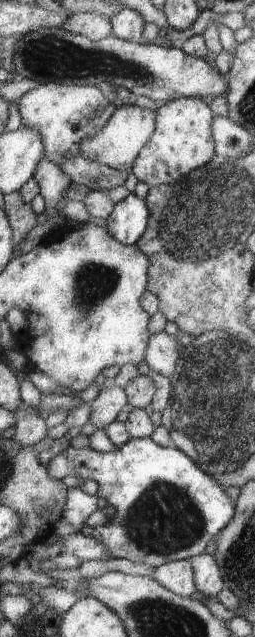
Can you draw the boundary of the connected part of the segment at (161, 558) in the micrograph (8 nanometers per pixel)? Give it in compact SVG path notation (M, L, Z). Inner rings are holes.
M131 438L123 447L108 453L99 453L90 447L76 449L70 446L68 451L58 453L52 460L48 472L58 480L75 476L84 481L96 481L98 498L106 499L110 506L114 506L116 513L110 523L102 526L84 525L80 533L102 543L112 558L146 563L156 568L170 561L189 560L190 557L201 555L210 540L234 519L237 512L236 500L228 497L226 488L210 477L210 473L201 470L188 454L173 446L160 447L151 438Z

